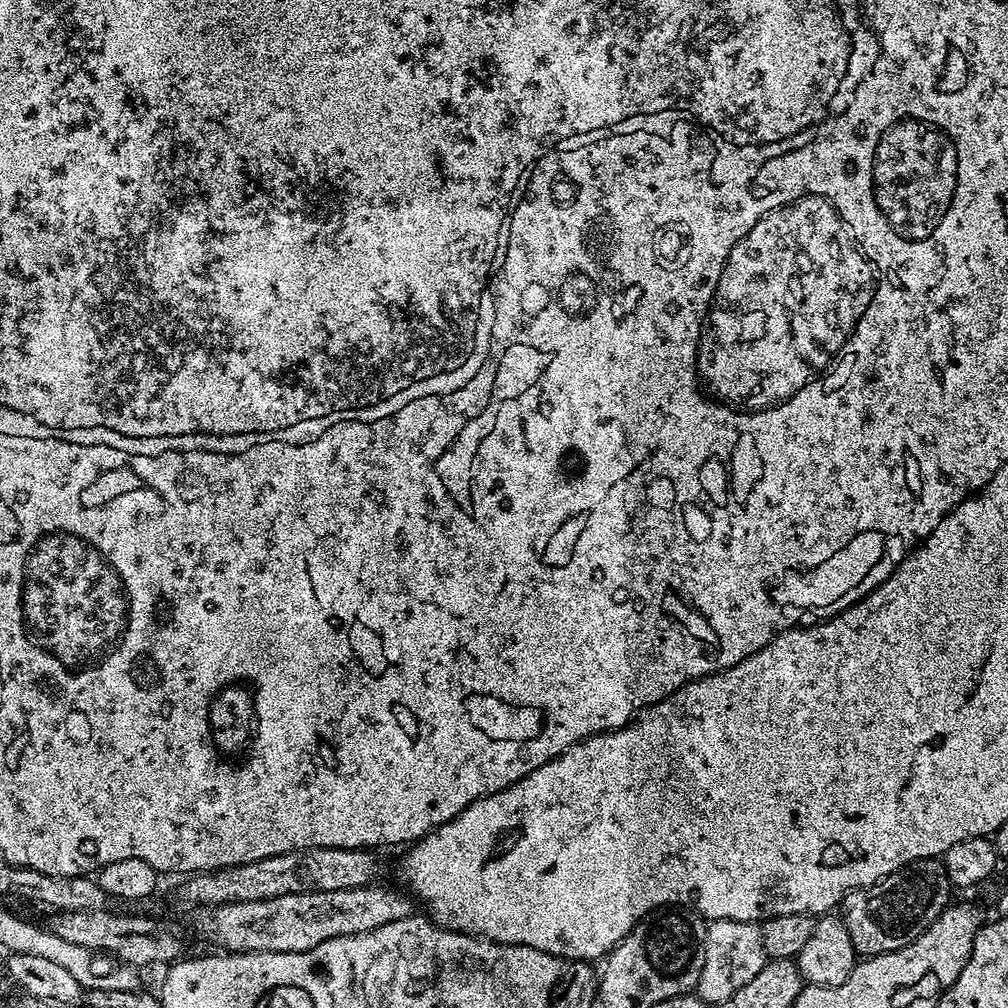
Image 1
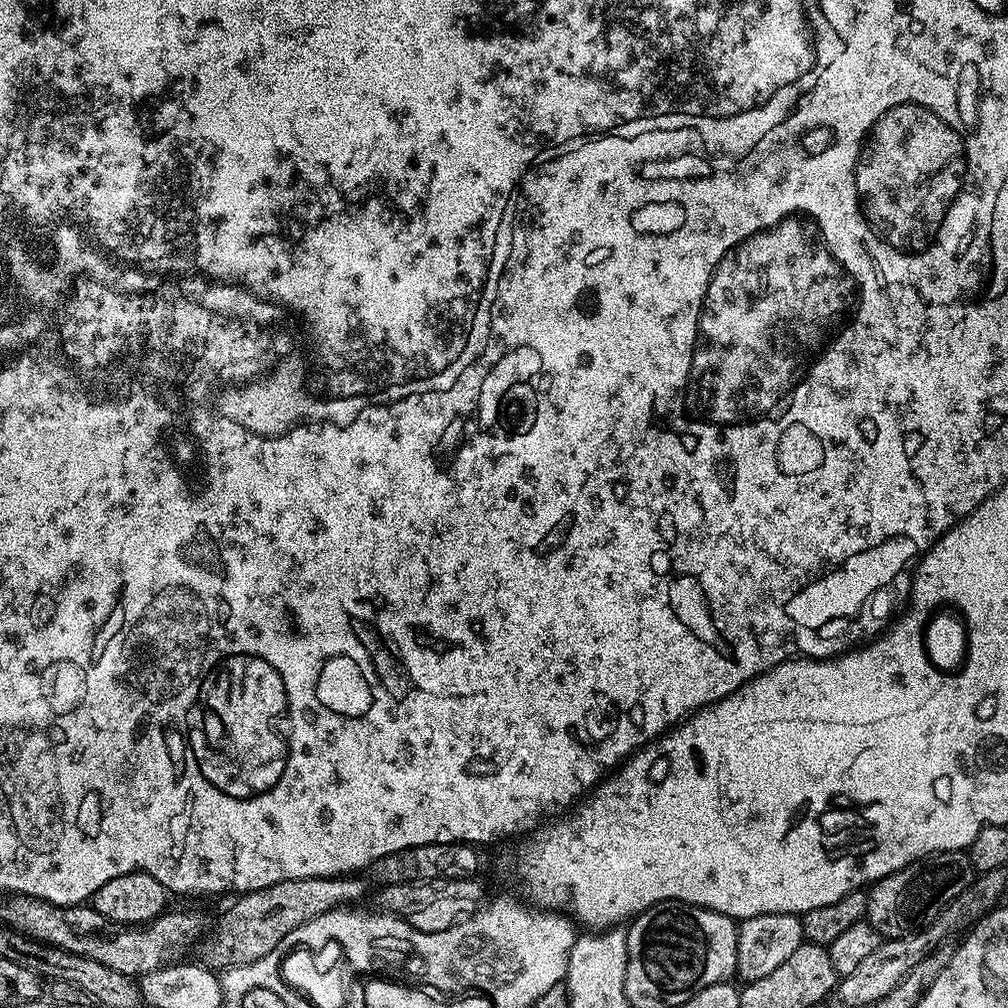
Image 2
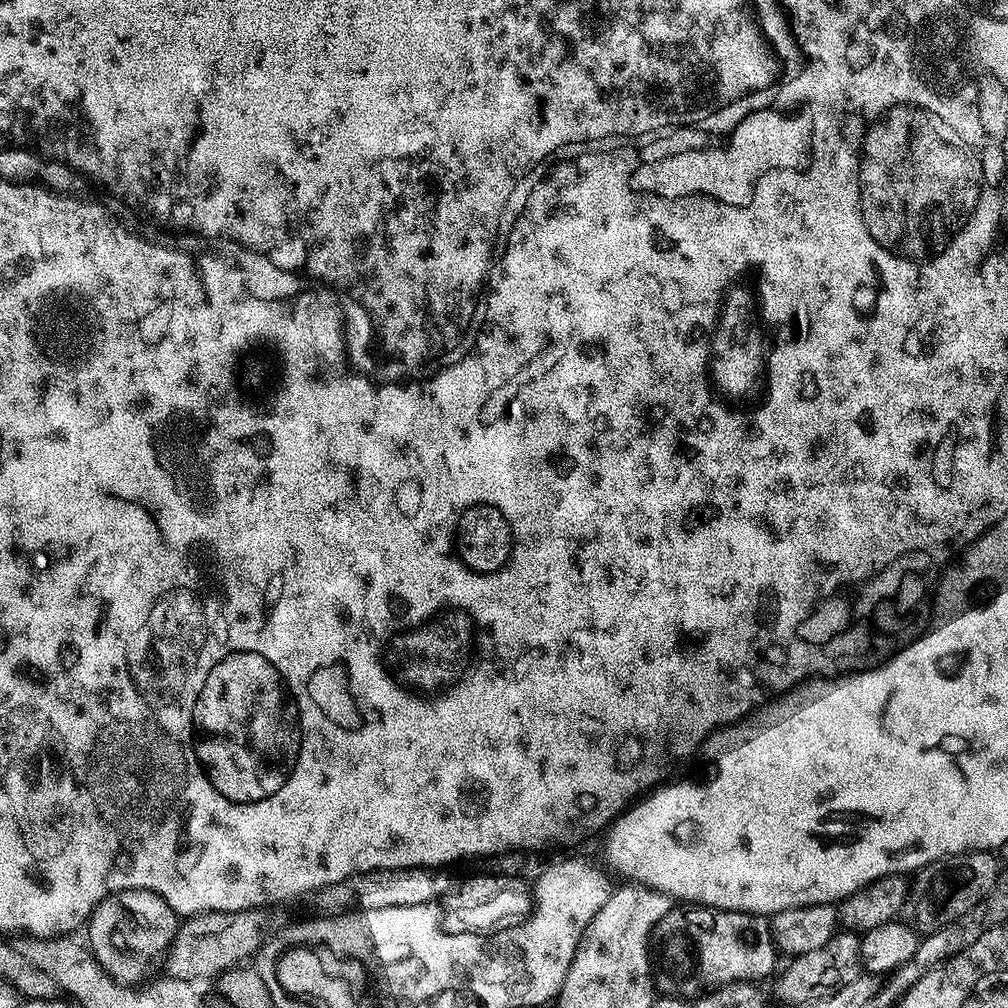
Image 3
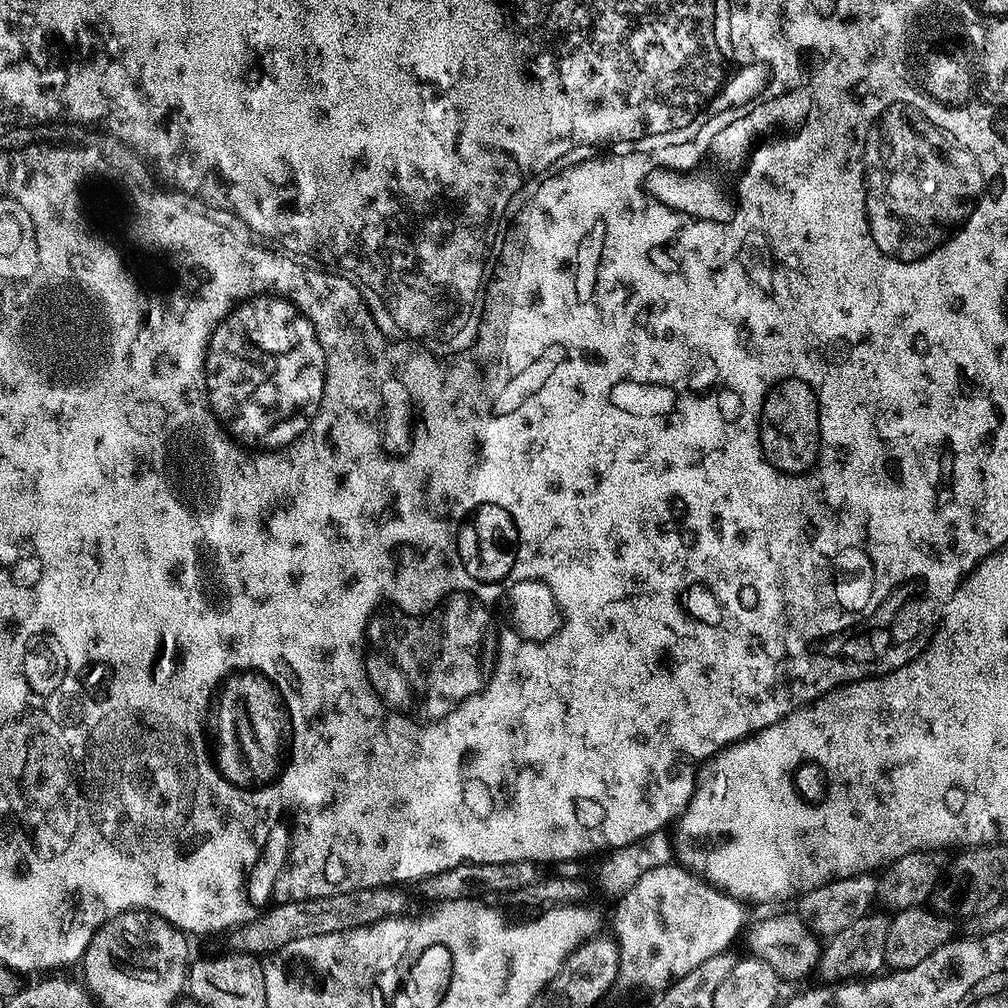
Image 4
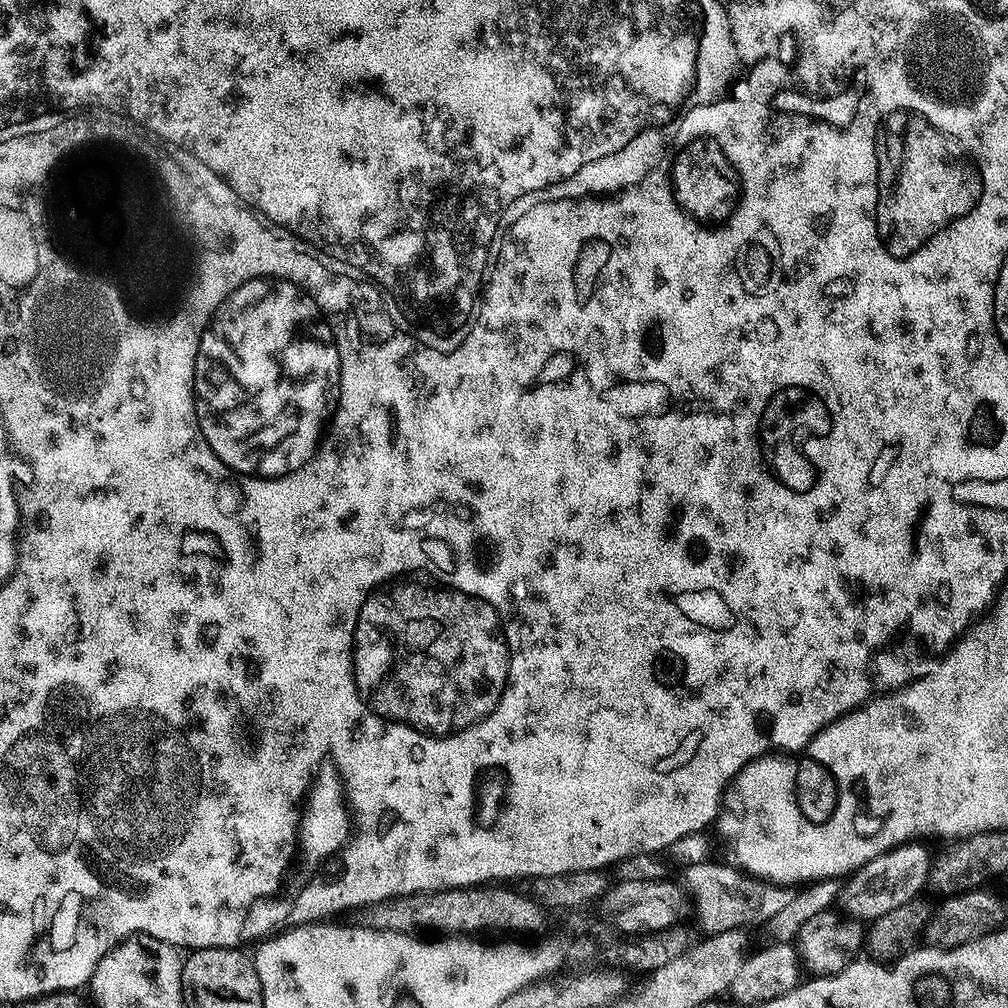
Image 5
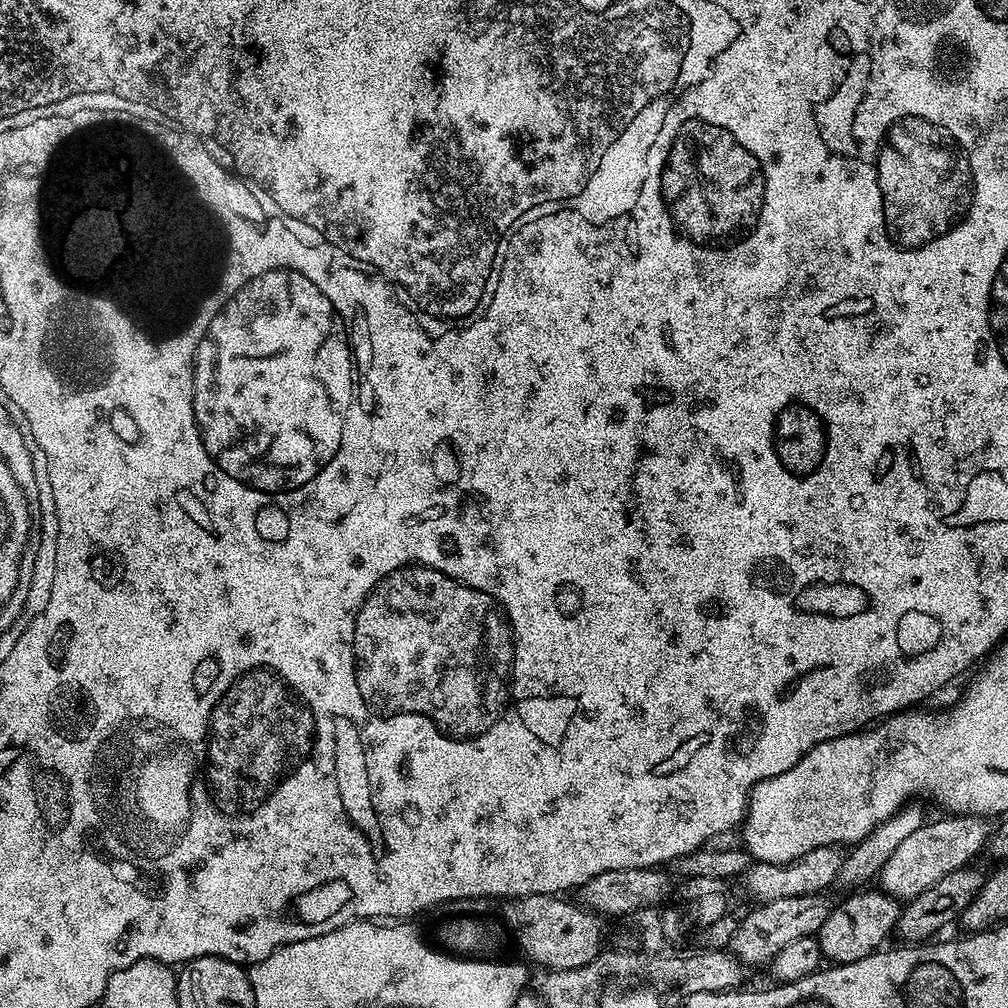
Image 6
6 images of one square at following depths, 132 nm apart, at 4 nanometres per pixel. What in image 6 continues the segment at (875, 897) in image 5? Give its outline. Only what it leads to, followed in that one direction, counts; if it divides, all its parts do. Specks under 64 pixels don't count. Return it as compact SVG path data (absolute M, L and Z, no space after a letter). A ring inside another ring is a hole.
M948 814L945 820L925 822L914 834L906 838L898 850L882 866L879 887L901 902L913 900L918 894L930 890L934 882L942 882L946 874L954 874L960 868L967 868L980 851L985 851L990 840L989 821L982 816L957 816Z

